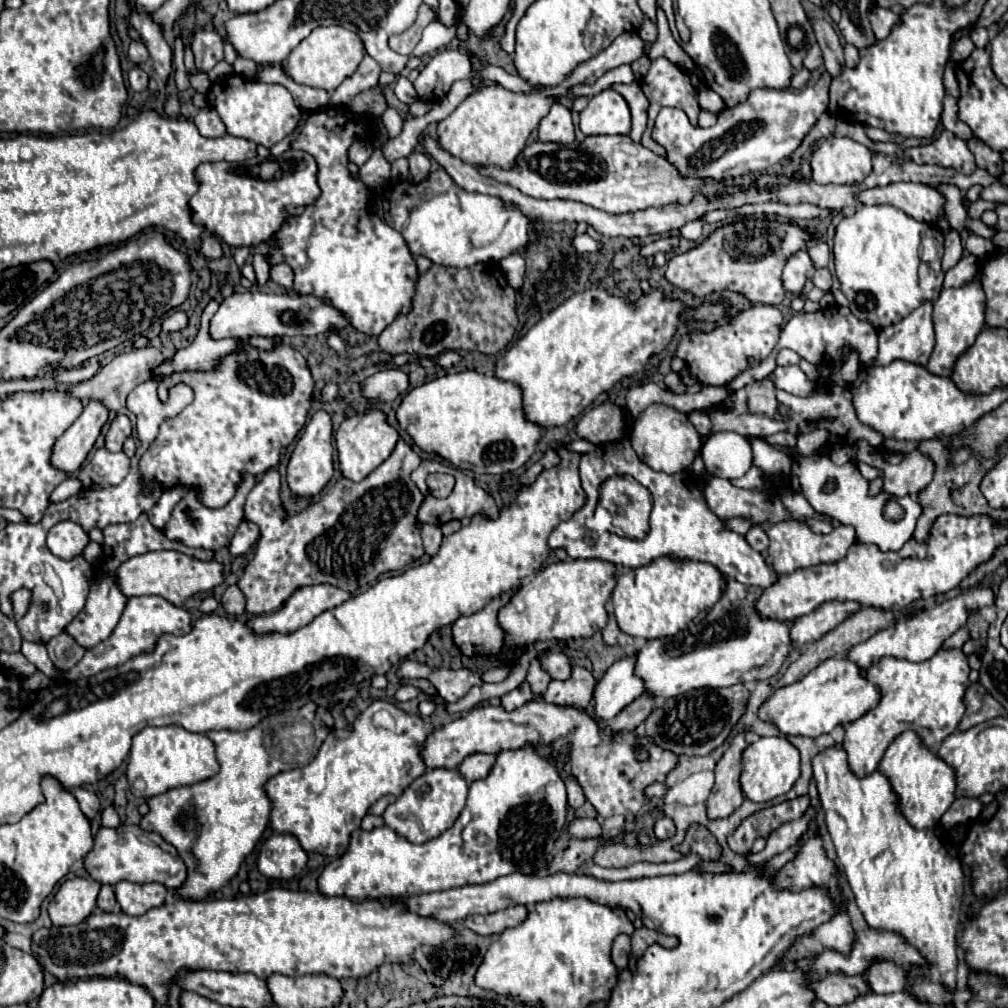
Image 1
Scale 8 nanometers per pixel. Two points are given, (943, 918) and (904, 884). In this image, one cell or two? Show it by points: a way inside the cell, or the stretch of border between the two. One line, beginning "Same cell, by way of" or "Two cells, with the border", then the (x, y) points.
Same cell, by way of (915, 910)

